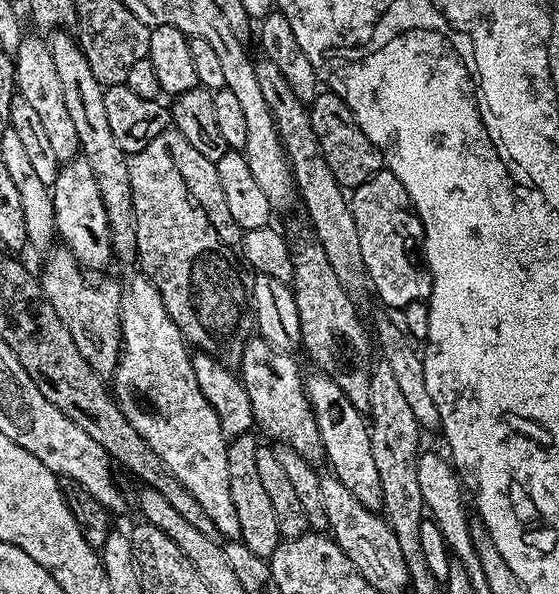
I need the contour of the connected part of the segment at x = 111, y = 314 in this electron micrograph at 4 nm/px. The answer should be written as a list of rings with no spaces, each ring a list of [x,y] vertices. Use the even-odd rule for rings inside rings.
[[[63,244],[58,245],[58,250],[50,249],[49,263],[45,266],[45,271],[40,271],[39,281],[51,308],[55,308],[55,316],[63,320],[63,328],[71,332],[71,340],[75,340],[75,348],[79,348],[79,356],[95,368],[95,372],[102,376],[112,375],[113,369],[117,366],[117,361],[121,355],[121,292],[122,283],[116,282],[113,278],[101,278],[105,276],[90,276],[78,262],[75,255]]]

